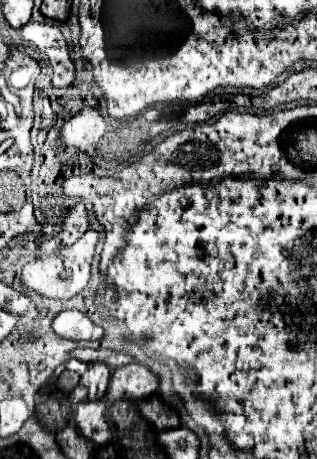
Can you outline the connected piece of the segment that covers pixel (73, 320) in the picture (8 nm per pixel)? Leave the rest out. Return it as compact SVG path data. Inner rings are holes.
M63 310L53 320L53 330L69 340L101 340L105 330L79 310Z

